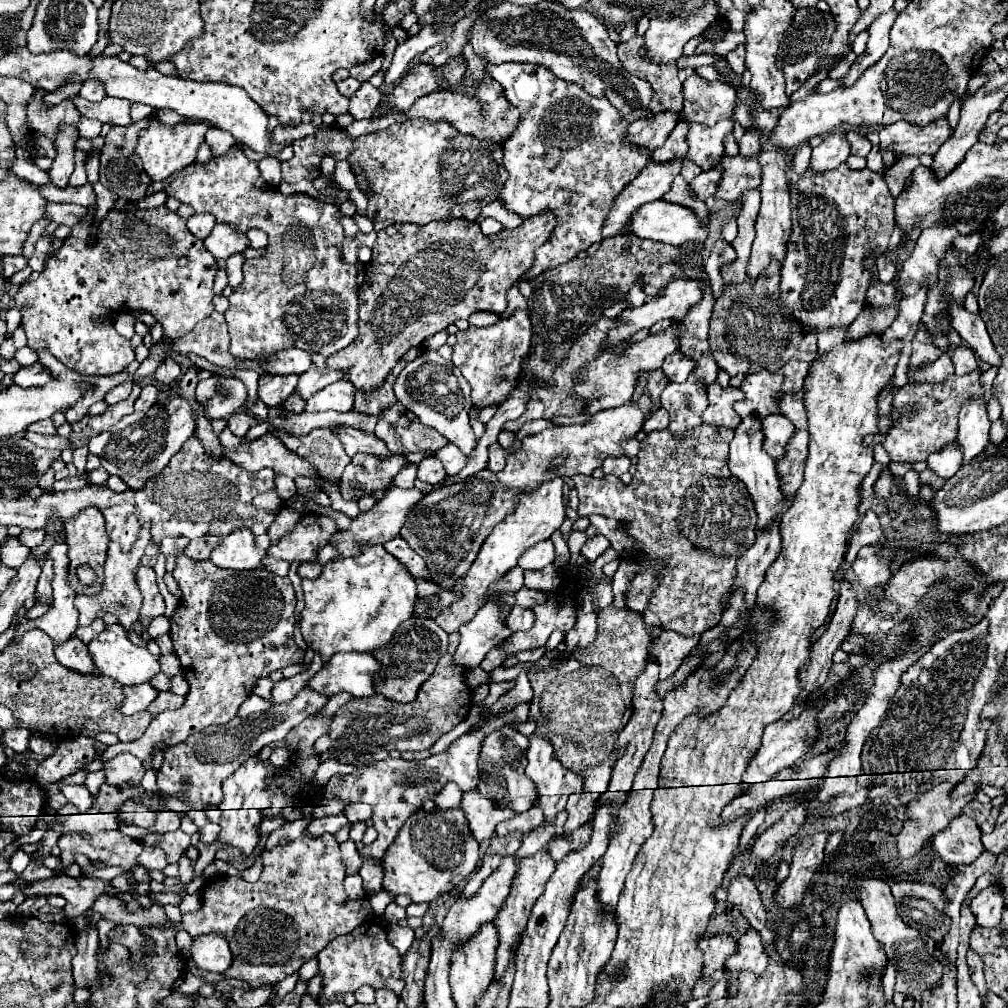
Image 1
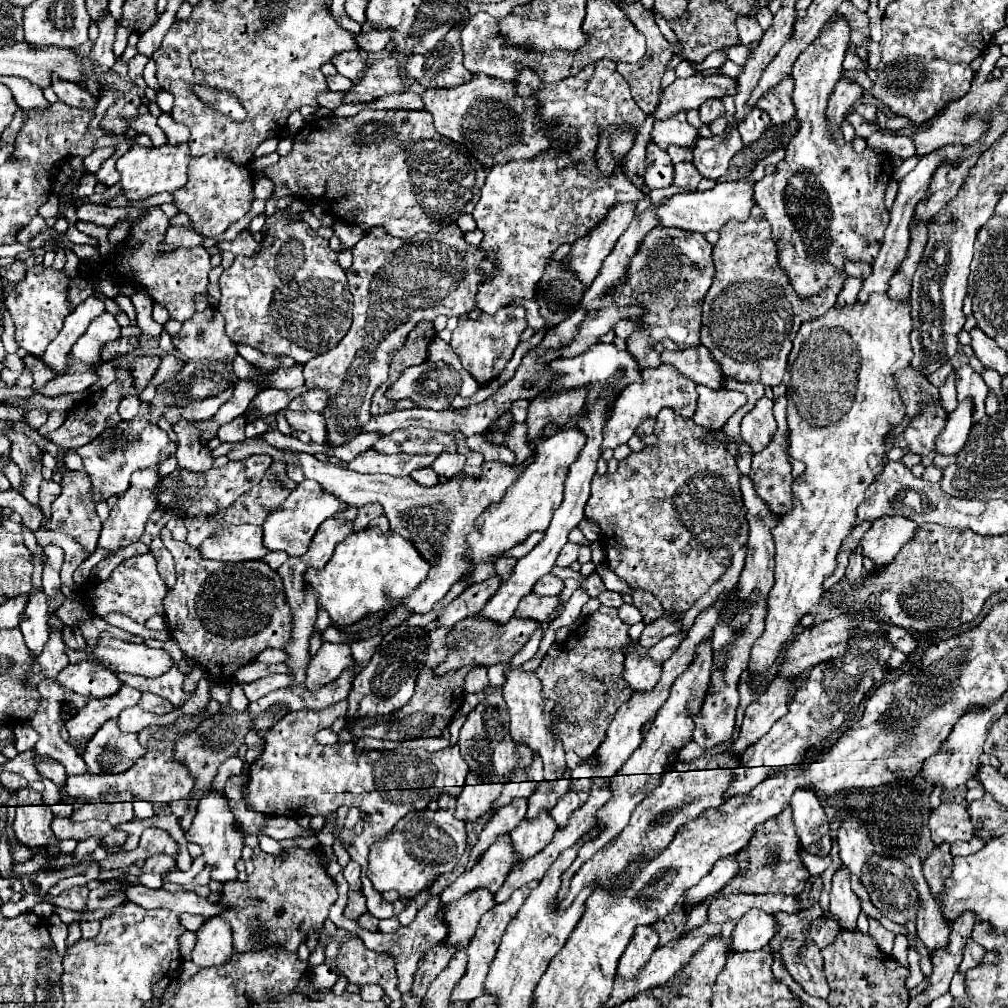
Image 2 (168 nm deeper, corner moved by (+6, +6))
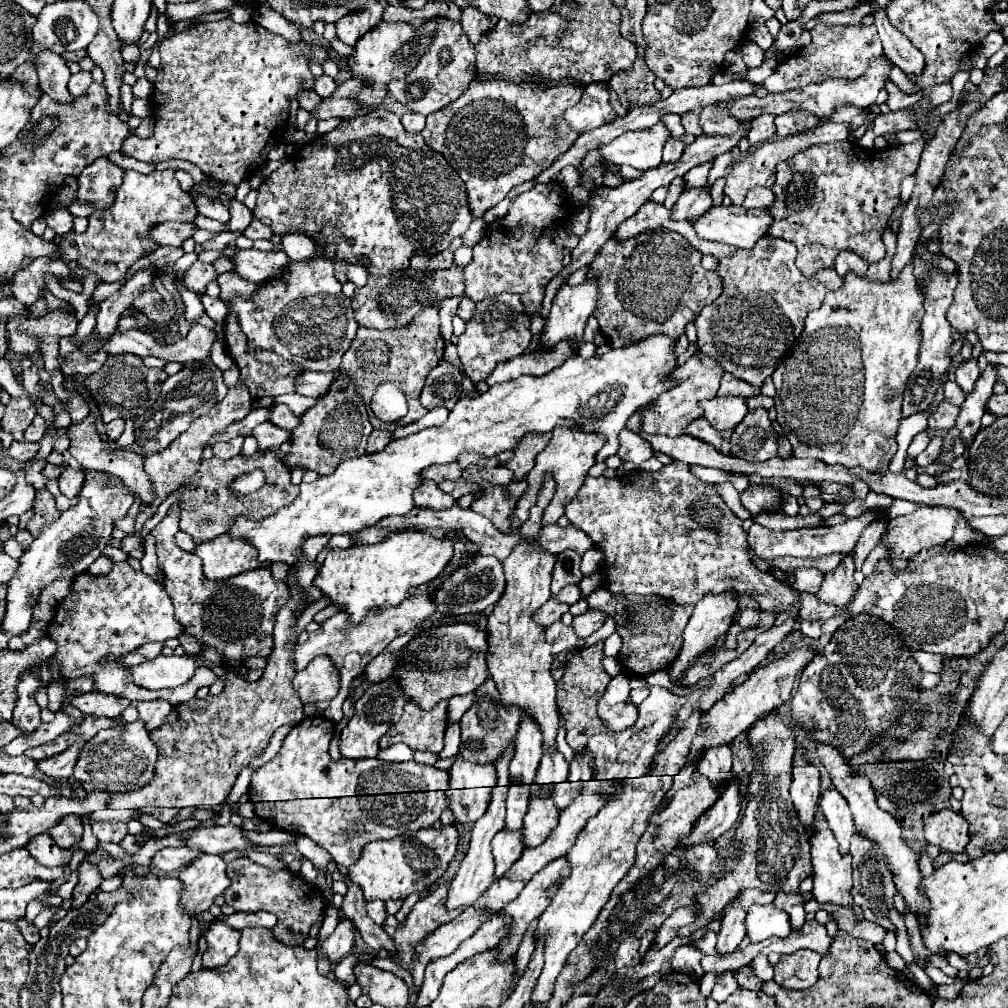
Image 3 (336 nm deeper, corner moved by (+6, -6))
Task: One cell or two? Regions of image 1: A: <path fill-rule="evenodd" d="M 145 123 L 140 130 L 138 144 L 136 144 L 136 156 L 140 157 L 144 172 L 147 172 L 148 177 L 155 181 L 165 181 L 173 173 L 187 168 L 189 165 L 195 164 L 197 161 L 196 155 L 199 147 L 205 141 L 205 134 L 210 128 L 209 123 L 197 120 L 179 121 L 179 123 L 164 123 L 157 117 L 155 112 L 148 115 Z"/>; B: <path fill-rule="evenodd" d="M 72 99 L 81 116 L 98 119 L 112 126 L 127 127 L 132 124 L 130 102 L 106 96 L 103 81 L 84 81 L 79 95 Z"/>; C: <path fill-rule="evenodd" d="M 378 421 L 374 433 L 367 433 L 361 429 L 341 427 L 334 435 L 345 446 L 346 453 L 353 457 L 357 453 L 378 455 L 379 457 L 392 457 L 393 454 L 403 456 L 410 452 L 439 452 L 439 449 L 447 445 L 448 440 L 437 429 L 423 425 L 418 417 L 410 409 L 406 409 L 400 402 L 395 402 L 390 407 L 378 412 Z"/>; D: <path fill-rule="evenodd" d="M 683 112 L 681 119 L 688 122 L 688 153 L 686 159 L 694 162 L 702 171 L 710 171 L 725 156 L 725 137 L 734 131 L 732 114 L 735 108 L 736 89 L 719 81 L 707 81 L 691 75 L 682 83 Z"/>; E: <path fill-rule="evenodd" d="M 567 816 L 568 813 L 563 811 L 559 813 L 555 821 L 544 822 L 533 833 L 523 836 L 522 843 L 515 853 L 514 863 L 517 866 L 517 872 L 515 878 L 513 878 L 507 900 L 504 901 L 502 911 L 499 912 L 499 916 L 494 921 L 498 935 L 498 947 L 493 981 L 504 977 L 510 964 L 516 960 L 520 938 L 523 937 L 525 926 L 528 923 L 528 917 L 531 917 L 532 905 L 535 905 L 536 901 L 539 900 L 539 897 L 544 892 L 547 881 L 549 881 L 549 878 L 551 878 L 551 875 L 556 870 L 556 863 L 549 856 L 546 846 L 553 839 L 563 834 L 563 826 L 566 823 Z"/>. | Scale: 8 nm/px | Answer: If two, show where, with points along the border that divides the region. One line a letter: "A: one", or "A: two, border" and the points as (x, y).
A: one
B: two, border (79, 95), (92, 101), (100, 100), (106, 96)
C: two, border (374, 433), (383, 442), (385, 447), (393, 453)
D: two, border (731, 118), (721, 119), (712, 125), (688, 122)
E: two, border (545, 848), (539, 849), (534, 854), (525, 857), (518, 866)

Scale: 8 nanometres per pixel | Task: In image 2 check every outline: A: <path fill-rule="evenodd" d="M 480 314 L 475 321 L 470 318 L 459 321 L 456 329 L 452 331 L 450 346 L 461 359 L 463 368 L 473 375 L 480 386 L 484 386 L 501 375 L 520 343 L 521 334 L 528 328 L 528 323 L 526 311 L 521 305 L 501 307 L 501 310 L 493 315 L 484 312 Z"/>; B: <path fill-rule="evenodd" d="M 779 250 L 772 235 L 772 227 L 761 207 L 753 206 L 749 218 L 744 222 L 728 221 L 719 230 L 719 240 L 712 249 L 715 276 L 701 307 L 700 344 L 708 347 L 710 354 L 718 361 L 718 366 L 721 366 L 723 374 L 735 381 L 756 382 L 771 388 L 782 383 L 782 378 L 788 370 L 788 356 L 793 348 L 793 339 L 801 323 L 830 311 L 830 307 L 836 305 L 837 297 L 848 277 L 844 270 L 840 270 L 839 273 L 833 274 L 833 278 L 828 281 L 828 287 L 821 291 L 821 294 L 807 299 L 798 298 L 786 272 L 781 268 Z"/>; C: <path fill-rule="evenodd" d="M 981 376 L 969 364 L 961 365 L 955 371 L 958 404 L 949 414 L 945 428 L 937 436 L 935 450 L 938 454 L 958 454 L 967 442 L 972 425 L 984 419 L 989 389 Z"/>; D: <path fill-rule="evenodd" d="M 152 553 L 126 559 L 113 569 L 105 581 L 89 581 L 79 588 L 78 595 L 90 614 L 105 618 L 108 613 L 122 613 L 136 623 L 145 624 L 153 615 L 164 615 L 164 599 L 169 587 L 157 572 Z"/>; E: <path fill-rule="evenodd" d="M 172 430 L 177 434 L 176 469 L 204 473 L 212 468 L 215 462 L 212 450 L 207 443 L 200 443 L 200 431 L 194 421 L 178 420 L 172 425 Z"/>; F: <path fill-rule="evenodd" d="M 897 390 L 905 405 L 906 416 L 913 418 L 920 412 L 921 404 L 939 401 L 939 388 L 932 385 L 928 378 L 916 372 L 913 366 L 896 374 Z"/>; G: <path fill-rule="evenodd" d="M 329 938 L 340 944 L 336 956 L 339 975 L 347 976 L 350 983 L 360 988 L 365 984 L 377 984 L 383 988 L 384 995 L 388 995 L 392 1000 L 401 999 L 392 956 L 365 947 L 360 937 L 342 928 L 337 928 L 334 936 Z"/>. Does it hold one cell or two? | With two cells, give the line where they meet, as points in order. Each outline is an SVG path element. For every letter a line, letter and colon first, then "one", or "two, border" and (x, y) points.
A: one
B: one
C: two, border (958, 402), (964, 400), (972, 402), (972, 420), (974, 422)
D: one
E: one
F: one
G: one

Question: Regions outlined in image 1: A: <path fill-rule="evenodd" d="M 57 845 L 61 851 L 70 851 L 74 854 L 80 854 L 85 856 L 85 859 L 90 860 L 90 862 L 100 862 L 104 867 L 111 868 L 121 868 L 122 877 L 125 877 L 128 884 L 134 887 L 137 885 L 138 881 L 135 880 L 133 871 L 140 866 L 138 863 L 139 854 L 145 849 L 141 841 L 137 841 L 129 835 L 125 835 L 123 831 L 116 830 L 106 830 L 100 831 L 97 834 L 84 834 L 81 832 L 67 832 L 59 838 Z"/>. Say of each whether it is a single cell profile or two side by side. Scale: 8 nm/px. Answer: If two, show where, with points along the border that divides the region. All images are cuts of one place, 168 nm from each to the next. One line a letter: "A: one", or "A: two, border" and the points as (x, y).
A: one

